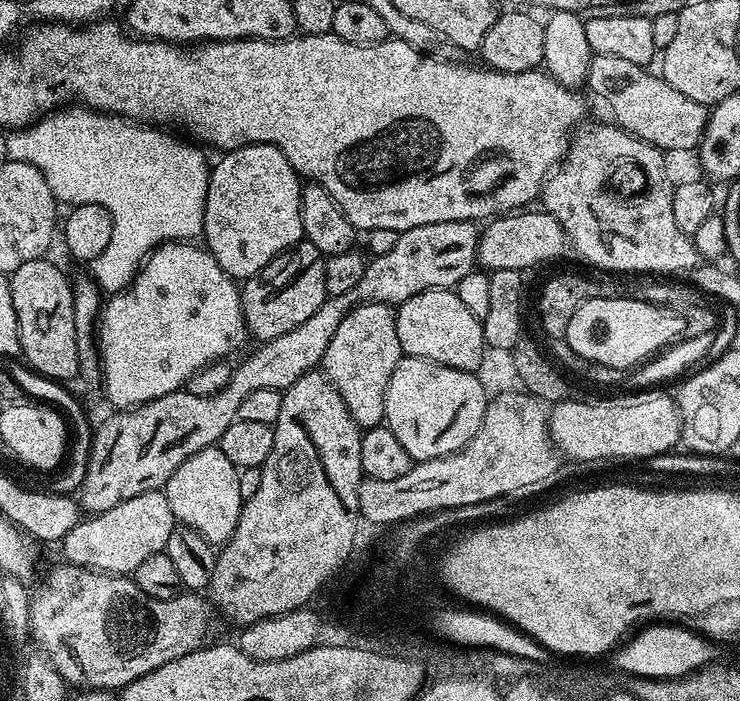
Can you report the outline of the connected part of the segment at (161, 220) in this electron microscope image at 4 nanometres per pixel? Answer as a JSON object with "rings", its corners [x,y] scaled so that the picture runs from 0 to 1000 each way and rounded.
{"rings":[[[77,157],[59,167],[58,171],[31,184],[22,185],[11,194],[11,225],[23,228],[24,231],[35,231],[41,237],[50,240],[65,257],[65,267],[69,278],[76,280],[81,285],[88,285],[92,294],[105,291],[131,291],[138,294],[149,305],[149,311],[154,317],[154,334],[149,334],[149,347],[145,348],[143,357],[138,362],[132,362],[132,368],[123,372],[122,388],[123,398],[135,407],[142,418],[155,419],[166,417],[182,399],[185,388],[189,387],[192,378],[199,372],[207,359],[212,358],[223,348],[234,345],[259,345],[266,341],[276,330],[276,301],[278,300],[278,277],[281,275],[281,254],[284,250],[284,228],[269,217],[272,213],[253,211],[249,205],[242,205],[232,194],[226,194],[226,187],[207,185],[200,180],[191,180],[184,174],[174,174],[155,163],[142,163],[128,157],[108,157],[114,160],[97,160],[103,157]]]}

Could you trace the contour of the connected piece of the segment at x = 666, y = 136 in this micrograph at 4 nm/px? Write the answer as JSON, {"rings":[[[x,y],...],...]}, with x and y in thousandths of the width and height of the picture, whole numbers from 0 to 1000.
{"rings":[[[891,107],[854,108],[841,116],[834,126],[823,128],[822,154],[827,158],[826,170],[843,187],[903,220],[945,213],[959,164],[953,150],[916,134]]]}

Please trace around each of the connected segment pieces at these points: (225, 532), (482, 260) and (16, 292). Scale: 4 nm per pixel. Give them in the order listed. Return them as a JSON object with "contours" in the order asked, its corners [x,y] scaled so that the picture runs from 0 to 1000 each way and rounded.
{"contours":[[[[296,636],[266,639],[249,658],[239,660],[228,676],[219,698],[222,709],[230,716],[230,728],[238,735],[239,743],[265,755],[286,779],[300,779],[314,763],[320,739],[324,738],[327,718],[323,705],[323,672],[314,663],[311,653],[300,648]]],[[[711,302],[705,308],[680,307],[658,321],[655,331],[647,332],[643,345],[642,375],[661,389],[673,385],[712,385],[734,371],[741,371],[765,354],[765,338],[751,312],[741,302]]],[[[65,368],[35,374],[14,391],[19,442],[24,454],[27,496],[42,526],[69,542],[104,541],[103,466],[100,465],[99,401]]]]}

